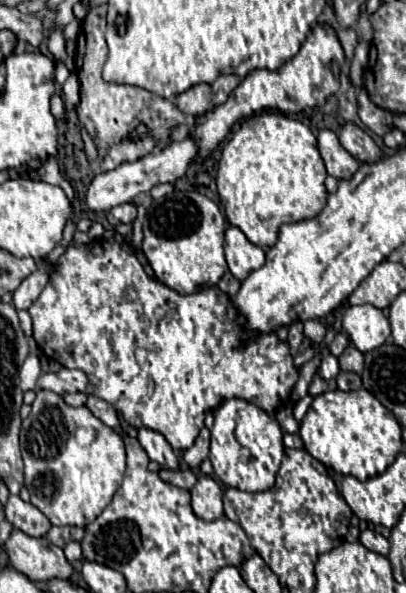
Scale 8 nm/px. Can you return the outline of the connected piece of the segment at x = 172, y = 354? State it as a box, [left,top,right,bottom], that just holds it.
[30,241,298,451]

